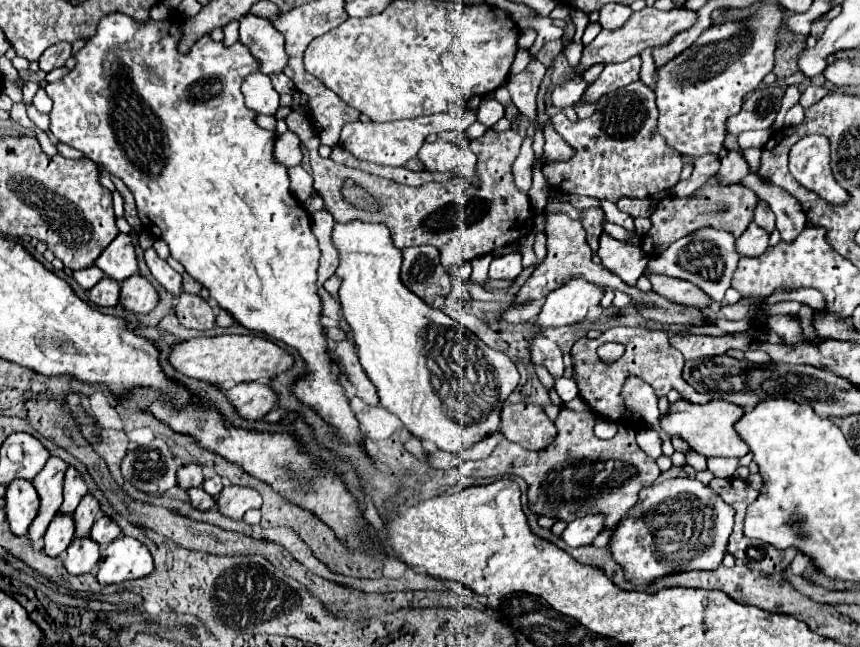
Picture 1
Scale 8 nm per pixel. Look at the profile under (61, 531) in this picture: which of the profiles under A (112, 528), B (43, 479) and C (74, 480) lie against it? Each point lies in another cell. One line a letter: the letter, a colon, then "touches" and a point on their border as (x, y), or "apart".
A: apart
B: touches (49, 522)
C: touches (65, 513)

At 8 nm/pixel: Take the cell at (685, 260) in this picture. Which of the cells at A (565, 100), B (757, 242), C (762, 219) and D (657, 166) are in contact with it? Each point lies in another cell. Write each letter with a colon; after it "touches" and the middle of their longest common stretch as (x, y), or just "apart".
A: apart
B: touches (736, 249)
C: apart
D: apart

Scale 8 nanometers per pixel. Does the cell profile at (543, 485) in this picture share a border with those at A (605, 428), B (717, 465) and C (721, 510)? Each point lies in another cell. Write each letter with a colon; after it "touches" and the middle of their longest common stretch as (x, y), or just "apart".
A: touches (604, 438)
B: apart
C: touches (635, 503)

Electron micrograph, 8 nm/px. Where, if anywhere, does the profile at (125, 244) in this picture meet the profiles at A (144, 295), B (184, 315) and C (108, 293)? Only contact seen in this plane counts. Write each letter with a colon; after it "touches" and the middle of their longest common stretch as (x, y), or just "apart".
A: touches (129, 276)
B: apart
C: touches (113, 278)

